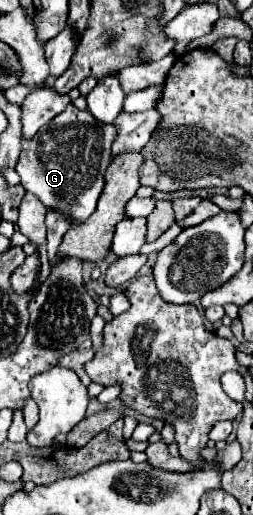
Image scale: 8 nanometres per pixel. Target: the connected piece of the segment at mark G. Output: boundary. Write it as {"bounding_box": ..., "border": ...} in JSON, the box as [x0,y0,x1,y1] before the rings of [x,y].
{"bounding_box":[16,103,116,221],"border":[[[72,103],[66,105],[66,109],[56,115],[40,133],[36,133],[34,139],[26,141],[22,139],[22,153],[16,163],[16,171],[22,177],[22,187],[30,193],[34,193],[48,209],[58,209],[58,211],[68,211],[72,213],[74,221],[82,221],[82,217],[88,217],[96,209],[96,201],[102,193],[104,187],[104,171],[112,163],[110,147],[116,137],[116,127],[114,125],[104,125],[98,123],[88,111],[76,109]]]}

